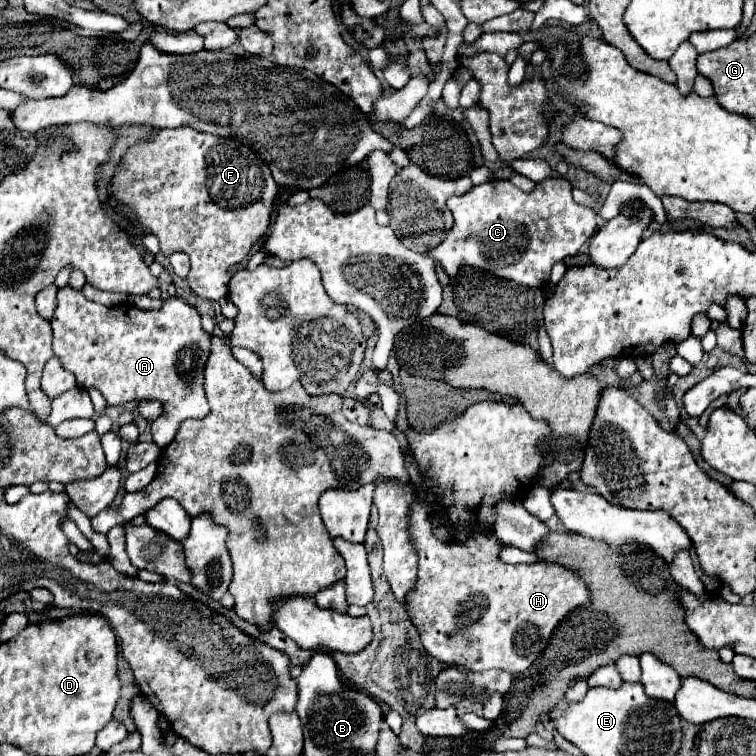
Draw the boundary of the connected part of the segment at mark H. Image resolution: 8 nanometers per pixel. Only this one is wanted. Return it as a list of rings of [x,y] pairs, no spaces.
[[[416,500],[410,506],[408,534],[414,552],[418,554],[418,578],[406,598],[408,618],[416,626],[424,648],[448,666],[458,666],[472,672],[500,668],[510,674],[520,674],[528,670],[532,662],[546,650],[548,638],[556,624],[570,610],[588,602],[588,588],[582,578],[558,564],[502,562],[498,556],[504,544],[494,536],[494,532],[474,532],[466,544],[440,542],[432,534],[430,508],[422,500]]]

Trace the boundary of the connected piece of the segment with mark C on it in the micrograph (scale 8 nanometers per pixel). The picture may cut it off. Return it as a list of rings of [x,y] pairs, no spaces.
[[[492,178],[480,186],[472,186],[472,190],[462,196],[448,198],[448,208],[454,216],[454,226],[446,240],[426,256],[440,264],[450,278],[456,278],[462,266],[474,266],[522,286],[542,288],[550,280],[552,266],[566,256],[574,256],[598,228],[598,214],[572,200],[572,186],[564,178],[546,178],[532,192],[522,192],[510,180]]]

